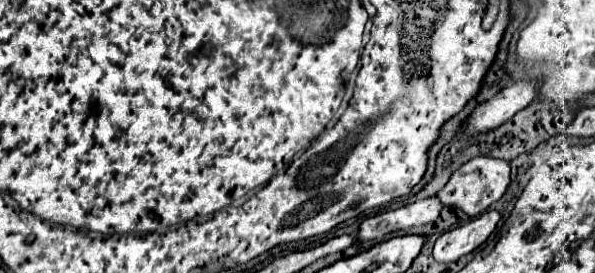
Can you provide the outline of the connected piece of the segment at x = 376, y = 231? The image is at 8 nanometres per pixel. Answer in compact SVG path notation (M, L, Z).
M426 197L420 201L414 201L410 205L404 205L394 211L386 211L374 217L368 217L362 221L358 231L358 241L370 241L370 239L382 239L388 233L394 231L406 231L410 227L418 227L430 221L436 221L440 215L442 203L440 199Z

